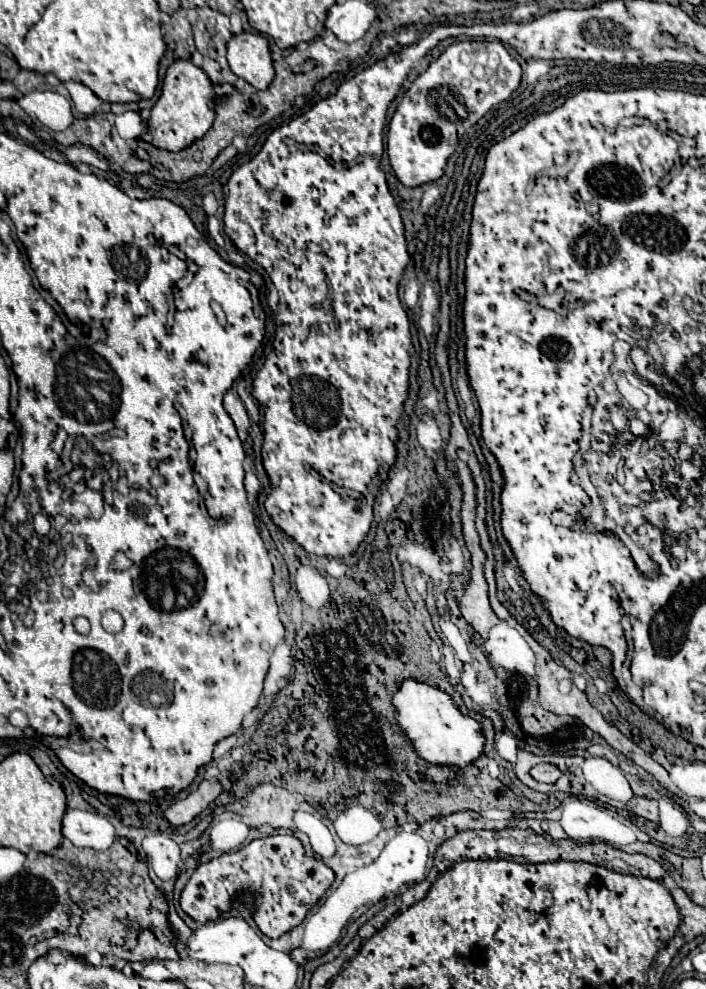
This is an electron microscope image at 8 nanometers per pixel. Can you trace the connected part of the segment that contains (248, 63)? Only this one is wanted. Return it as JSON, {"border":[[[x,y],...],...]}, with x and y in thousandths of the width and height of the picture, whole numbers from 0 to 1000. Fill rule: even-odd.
{"border":[[[343,32],[323,42],[326,71],[357,85],[363,91],[377,91],[388,81],[385,57],[380,40],[371,34]]]}

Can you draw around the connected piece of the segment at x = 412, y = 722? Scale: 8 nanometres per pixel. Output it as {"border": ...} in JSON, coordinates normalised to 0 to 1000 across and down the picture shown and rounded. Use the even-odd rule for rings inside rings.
{"border":[[[578,686],[567,692],[555,710],[561,716],[561,728],[567,736],[575,738],[592,764],[601,766],[603,770],[635,775],[643,772],[657,777],[683,762],[686,742],[680,732],[666,724],[654,722],[632,700],[601,690],[589,690],[586,686]]]}

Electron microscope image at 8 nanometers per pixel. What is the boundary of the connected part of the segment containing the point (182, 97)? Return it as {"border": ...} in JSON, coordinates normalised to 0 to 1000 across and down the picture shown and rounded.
{"border":[[[246,61],[235,71],[229,95],[212,111],[210,131],[215,135],[215,146],[229,152],[255,154],[275,142],[286,140],[300,129],[300,123],[306,119],[303,99],[306,95],[300,83],[292,77],[292,73],[286,73],[286,69],[275,67],[269,61]]]}

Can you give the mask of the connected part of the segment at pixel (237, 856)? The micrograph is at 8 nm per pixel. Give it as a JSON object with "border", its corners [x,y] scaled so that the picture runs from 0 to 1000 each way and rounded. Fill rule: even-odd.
{"border":[[[391,843],[363,847],[337,861],[314,863],[283,874],[255,904],[255,918],[272,930],[289,934],[323,922],[334,904],[348,904],[365,940],[380,948],[397,948],[436,926],[470,892],[470,878],[456,870],[436,866],[419,845]]]}

